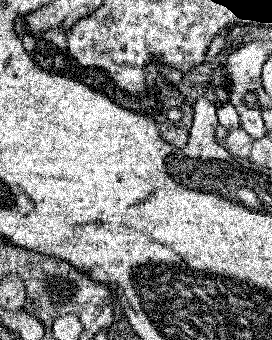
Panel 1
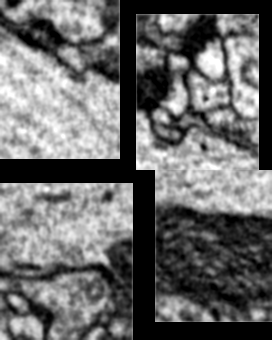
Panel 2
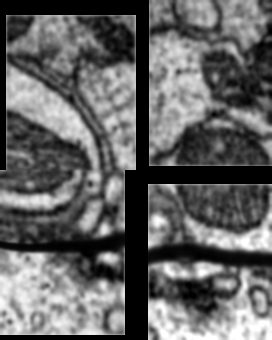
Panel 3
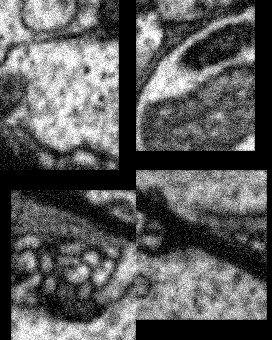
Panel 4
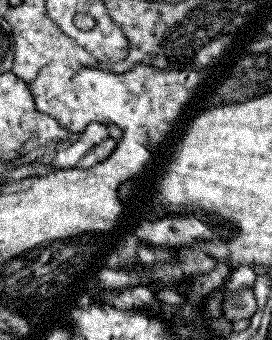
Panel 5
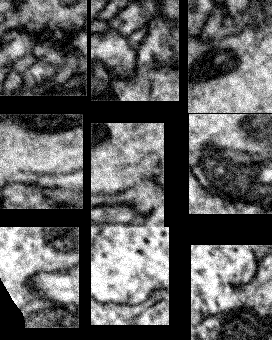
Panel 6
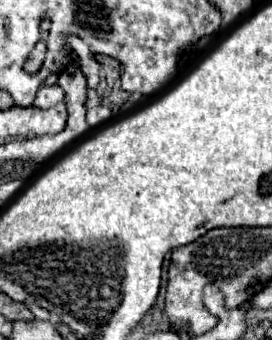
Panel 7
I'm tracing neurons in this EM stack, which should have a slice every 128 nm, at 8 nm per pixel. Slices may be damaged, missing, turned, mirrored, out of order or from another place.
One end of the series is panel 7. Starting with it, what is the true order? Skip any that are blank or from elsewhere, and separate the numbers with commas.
7, 1, 2, 5, 6, 4, 3

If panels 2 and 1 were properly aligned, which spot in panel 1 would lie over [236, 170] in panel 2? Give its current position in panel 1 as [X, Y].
[230, 219]

